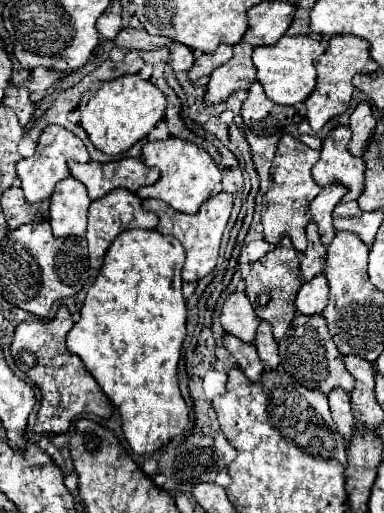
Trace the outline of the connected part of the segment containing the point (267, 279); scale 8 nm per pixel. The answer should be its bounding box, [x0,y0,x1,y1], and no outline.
[247,238,301,340]

